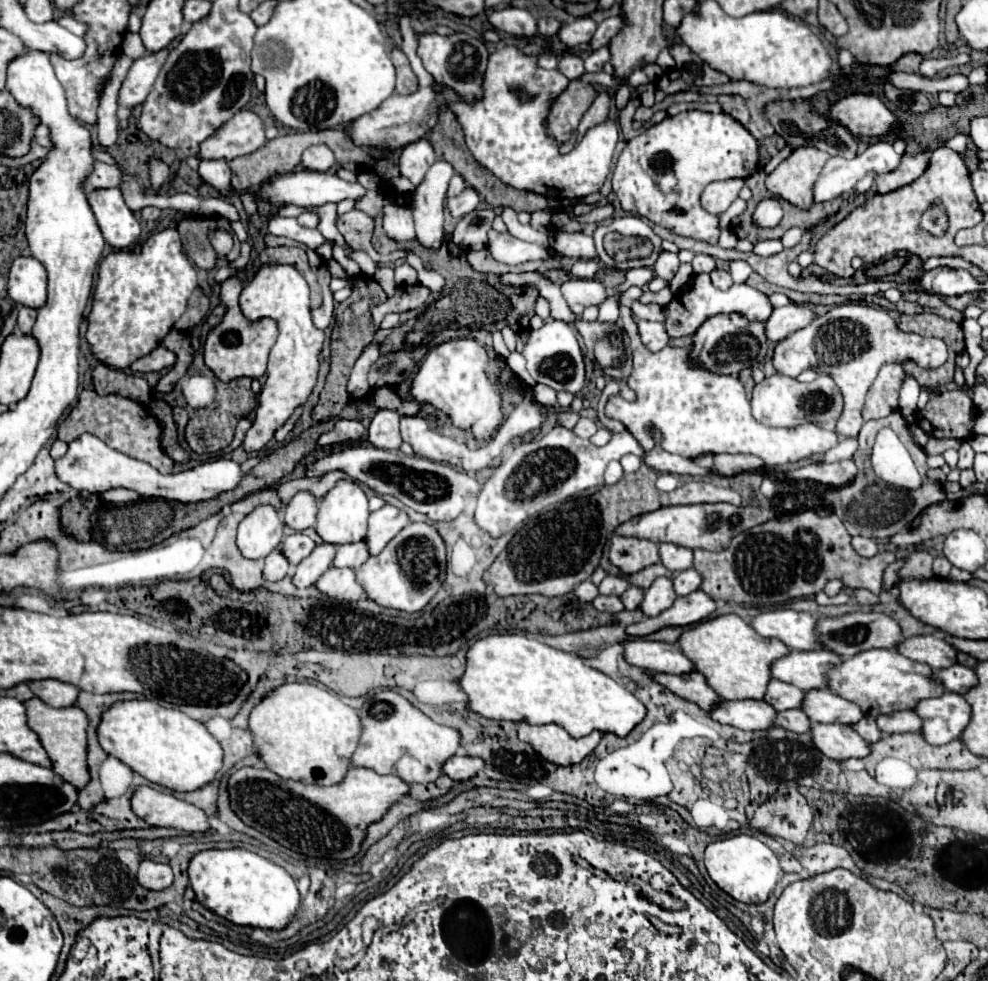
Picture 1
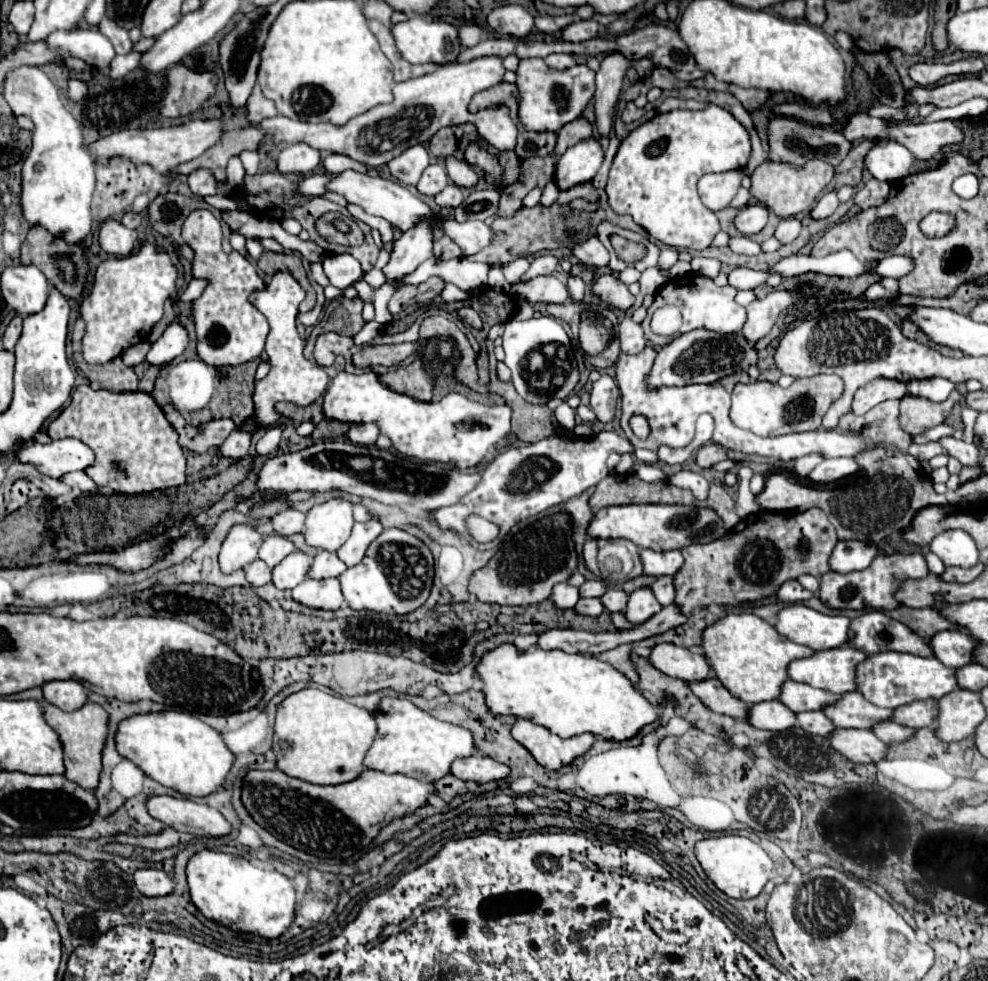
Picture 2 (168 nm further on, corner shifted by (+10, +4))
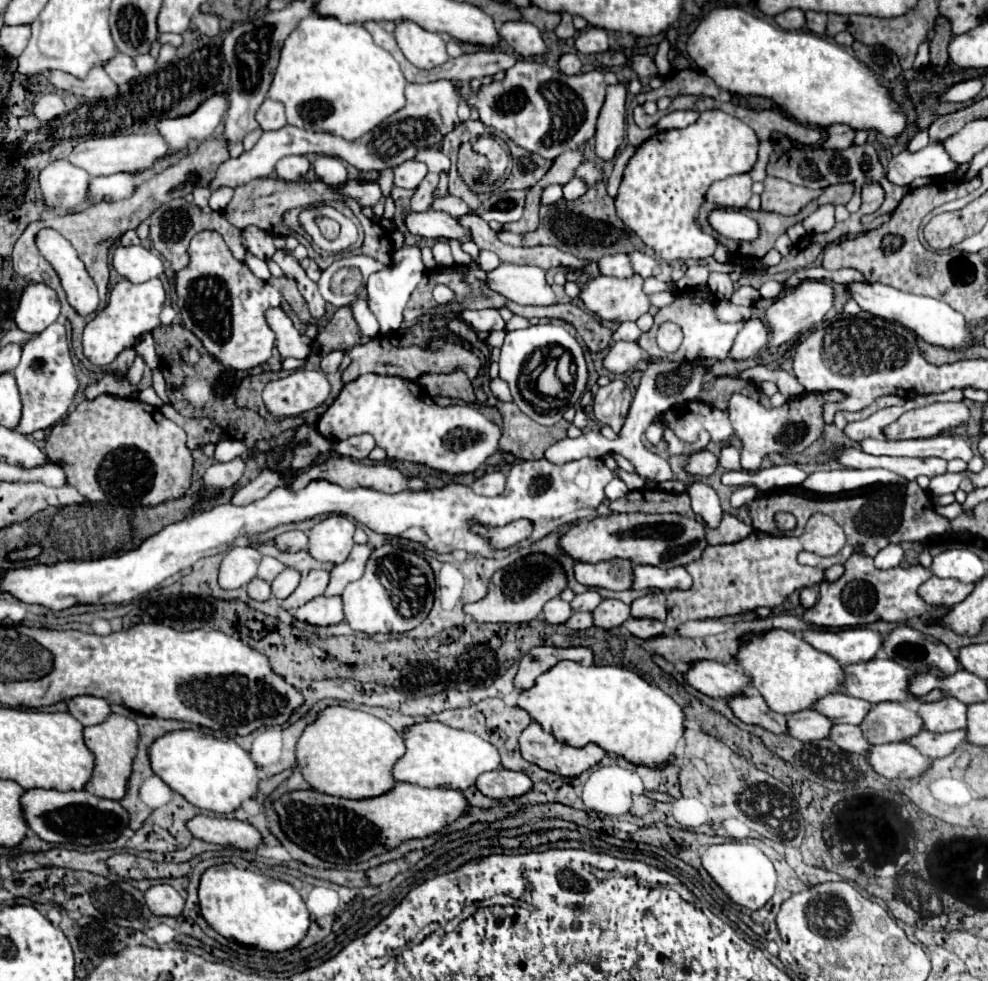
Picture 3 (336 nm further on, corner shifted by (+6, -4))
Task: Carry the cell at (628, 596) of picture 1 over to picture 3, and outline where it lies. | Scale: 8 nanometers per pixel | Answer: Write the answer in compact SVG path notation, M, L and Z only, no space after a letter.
M604 599L592 611L594 625L602 627L602 629L620 627L628 617L630 617L630 607L626 603L622 603L622 601L616 601L616 599Z

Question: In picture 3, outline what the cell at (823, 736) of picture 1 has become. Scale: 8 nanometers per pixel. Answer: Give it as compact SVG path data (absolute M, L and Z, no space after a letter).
M910 743L874 745L868 759L876 773L888 779L914 779L932 767L932 759L924 757Z

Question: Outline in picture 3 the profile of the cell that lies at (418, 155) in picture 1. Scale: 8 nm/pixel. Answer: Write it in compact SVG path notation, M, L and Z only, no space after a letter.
M414 159L404 161L394 169L394 185L402 189L416 189L426 173L428 173L428 167L424 163L418 163Z

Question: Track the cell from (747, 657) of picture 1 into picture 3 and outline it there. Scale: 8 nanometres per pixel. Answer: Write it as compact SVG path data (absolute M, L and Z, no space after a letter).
M782 629L746 637L738 665L752 675L752 685L756 685L756 691L760 691L760 695L768 701L768 707L782 715L812 709L828 693L840 693L846 689L844 667L832 655L814 649L802 637Z

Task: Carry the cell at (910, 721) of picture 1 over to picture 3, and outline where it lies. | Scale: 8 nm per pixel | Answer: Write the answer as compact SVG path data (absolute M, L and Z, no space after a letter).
M948 697L948 701L936 701L936 705L920 705L918 709L920 717L924 717L926 729L934 733L966 729L966 711L968 705L954 697Z

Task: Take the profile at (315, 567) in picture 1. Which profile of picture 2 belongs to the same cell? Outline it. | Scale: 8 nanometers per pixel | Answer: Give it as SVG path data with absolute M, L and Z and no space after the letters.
M302 551L290 553L284 561L280 561L272 571L272 583L278 589L294 589L308 575L312 565L312 557Z

